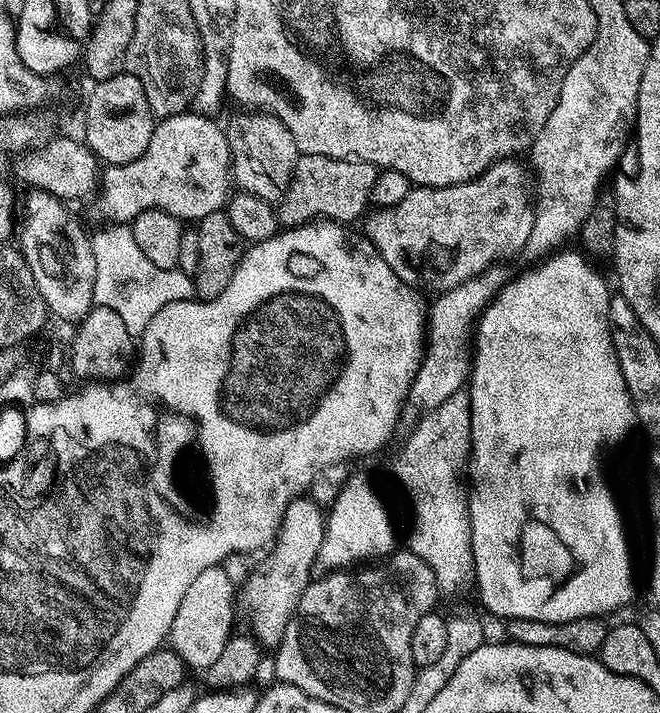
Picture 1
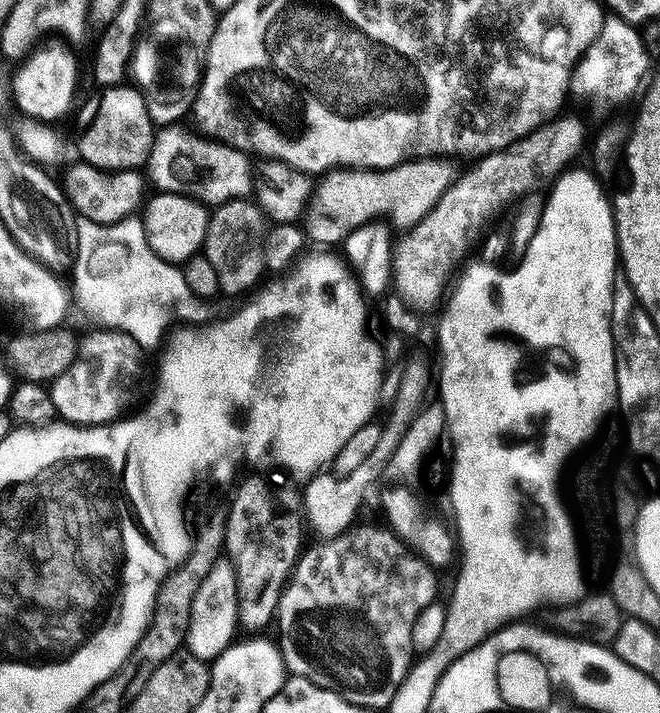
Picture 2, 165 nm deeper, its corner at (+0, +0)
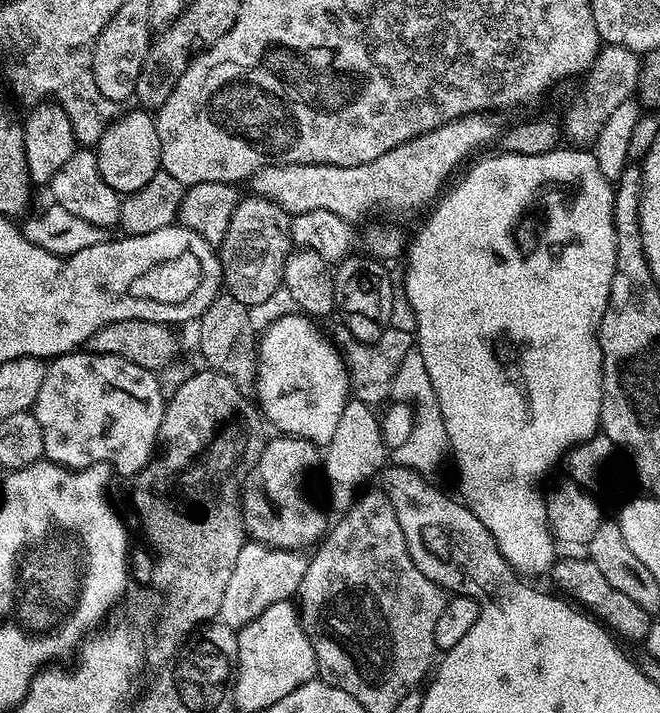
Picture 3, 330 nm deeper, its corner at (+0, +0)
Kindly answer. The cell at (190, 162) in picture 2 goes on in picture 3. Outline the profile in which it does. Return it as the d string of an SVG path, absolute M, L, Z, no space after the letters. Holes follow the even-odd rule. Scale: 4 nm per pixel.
M492 112L459 116L426 134L415 136L410 142L402 142L402 146L394 146L394 150L386 150L386 154L374 158L374 162L362 162L362 166L270 162L250 177L251 191L282 206L292 216L310 210L330 210L330 214L338 214L338 218L349 222L380 211L404 216L424 203L435 201L444 179L456 167L459 169L475 148L484 147L492 139L493 143L501 135L502 127L494 117Z

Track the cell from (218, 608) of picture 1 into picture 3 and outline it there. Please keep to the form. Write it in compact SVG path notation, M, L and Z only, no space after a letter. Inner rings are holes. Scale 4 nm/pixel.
M246 542L238 550L238 562L234 562L234 572L230 582L226 582L226 594L222 594L219 623L239 630L251 620L258 618L262 610L274 606L274 602L292 600L300 591L302 574L306 574L309 557L303 551L291 548L272 548L268 544Z

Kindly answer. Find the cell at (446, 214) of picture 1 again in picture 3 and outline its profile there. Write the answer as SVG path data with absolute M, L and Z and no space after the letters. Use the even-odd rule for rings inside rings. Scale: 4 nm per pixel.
M604 44L601 47L586 73L580 97L569 106L564 122L562 120L562 136L569 145L591 145L598 138L602 126L606 126L606 118L610 118L610 114L614 114L614 110L618 110L622 102L635 97L641 63L641 53L626 50L626 46Z

